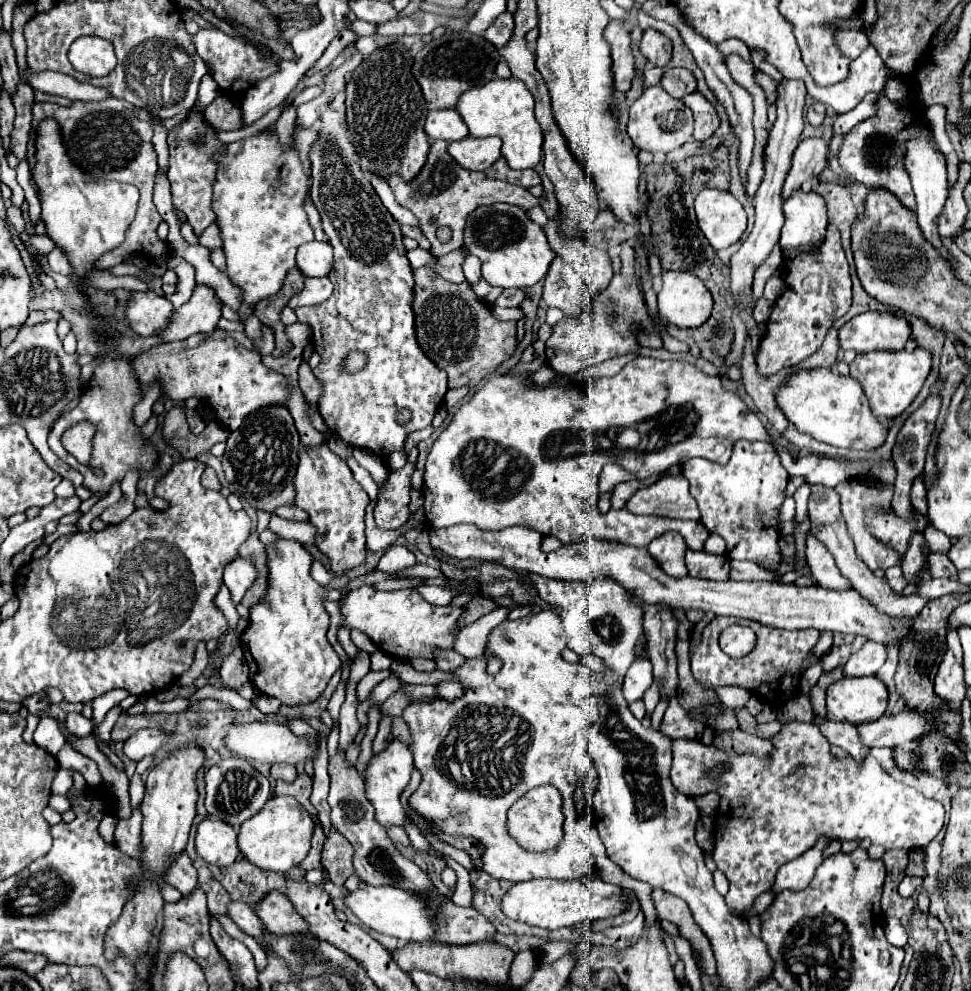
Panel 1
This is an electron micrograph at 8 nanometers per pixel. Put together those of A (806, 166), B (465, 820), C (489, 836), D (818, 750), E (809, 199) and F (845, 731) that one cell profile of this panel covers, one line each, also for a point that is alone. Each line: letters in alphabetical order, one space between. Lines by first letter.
A
B C
D
E
F

